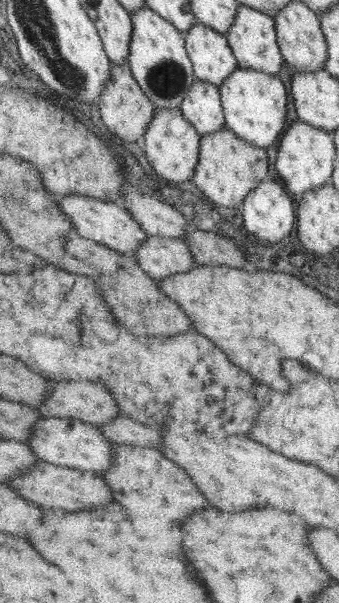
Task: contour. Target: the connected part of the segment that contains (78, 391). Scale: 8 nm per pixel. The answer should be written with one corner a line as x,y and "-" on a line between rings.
69,380
67,383
60,381
57,384
52,382
46,400
38,405
37,410
44,418
72,418
98,427
121,416
120,407
111,390
105,389
105,386
99,383
85,383
81,380

